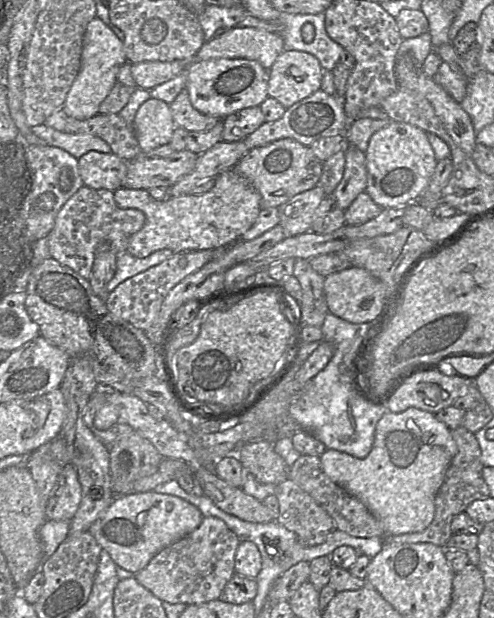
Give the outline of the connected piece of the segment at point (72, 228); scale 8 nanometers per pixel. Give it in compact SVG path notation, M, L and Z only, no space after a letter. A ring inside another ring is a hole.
M83 186L62 206L53 229L46 237L50 258L89 280L98 245L108 241L118 255L127 252L129 238L143 227L145 220L140 210L119 208L114 200L114 191Z

